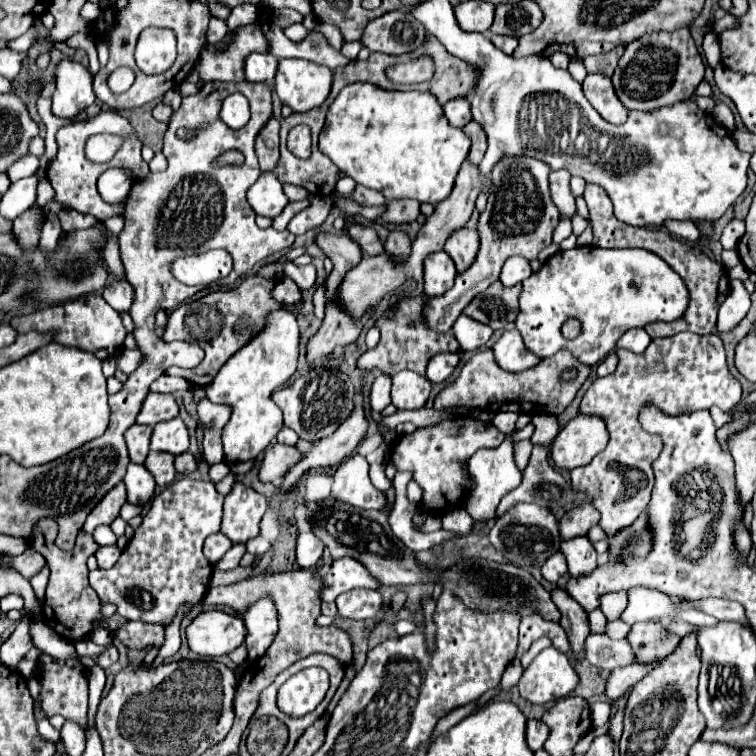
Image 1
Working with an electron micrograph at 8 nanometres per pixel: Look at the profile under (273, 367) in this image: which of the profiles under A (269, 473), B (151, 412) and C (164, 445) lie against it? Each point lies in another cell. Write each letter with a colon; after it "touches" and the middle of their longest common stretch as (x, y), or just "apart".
A: touches (267, 446)
B: apart
C: apart

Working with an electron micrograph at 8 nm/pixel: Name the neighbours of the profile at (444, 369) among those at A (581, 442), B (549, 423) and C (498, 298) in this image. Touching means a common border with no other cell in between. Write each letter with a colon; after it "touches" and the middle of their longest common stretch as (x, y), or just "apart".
A: apart
B: apart
C: apart

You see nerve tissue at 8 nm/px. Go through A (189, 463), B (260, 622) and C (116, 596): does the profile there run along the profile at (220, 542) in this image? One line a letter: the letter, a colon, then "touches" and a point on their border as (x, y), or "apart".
A: apart
B: apart
C: touches (203, 550)

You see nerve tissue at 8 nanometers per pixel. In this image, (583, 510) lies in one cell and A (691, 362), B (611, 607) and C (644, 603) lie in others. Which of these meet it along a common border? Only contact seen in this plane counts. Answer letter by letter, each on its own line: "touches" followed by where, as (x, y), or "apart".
A: touches (595, 509)
B: apart
C: apart

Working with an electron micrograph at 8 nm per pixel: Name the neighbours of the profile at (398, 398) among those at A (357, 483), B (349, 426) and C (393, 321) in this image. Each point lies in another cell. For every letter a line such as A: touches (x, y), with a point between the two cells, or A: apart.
A: apart
B: apart
C: touches (408, 369)

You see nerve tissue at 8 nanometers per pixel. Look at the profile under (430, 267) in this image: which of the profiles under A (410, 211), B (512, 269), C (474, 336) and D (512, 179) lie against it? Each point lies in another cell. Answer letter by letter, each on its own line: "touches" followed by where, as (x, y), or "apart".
A: apart
B: apart
C: apart
D: touches (448, 289)

